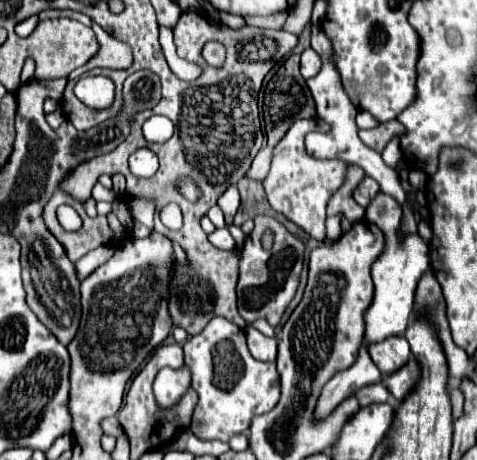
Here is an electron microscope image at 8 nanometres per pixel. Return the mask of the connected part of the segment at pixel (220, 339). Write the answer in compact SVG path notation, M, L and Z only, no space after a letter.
M224 317L212 319L202 333L188 337L184 345L186 367L192 375L192 387L198 393L190 431L202 439L228 441L232 435L246 433L252 417L272 411L280 401L280 381L274 363L260 363L246 347L244 329Z

